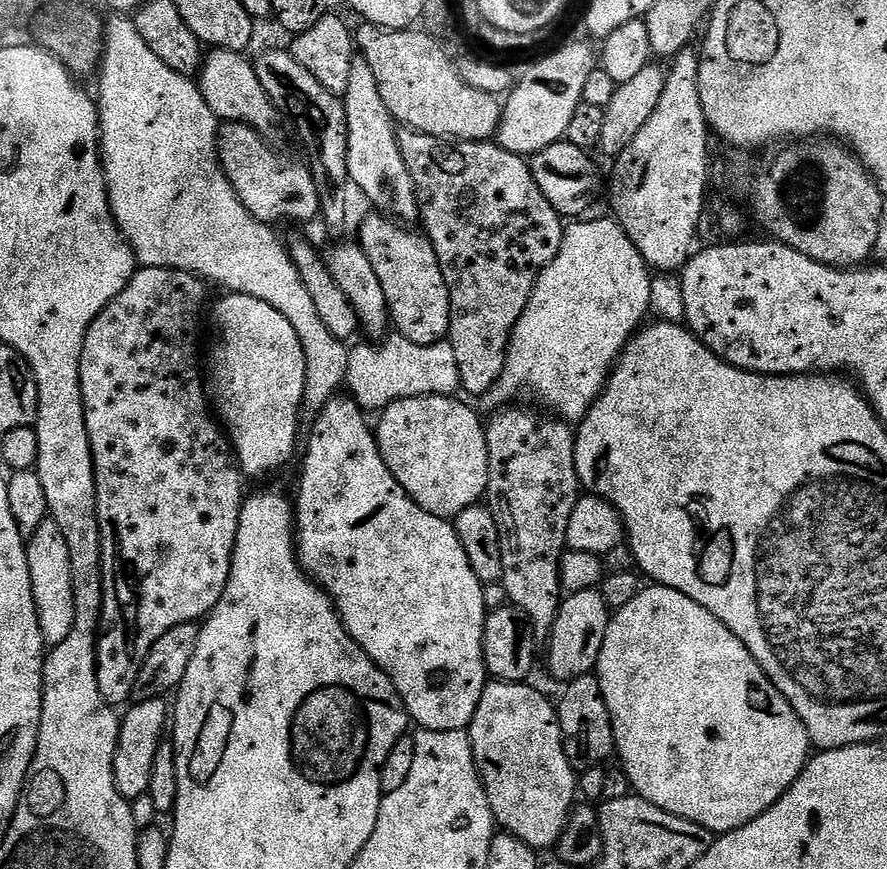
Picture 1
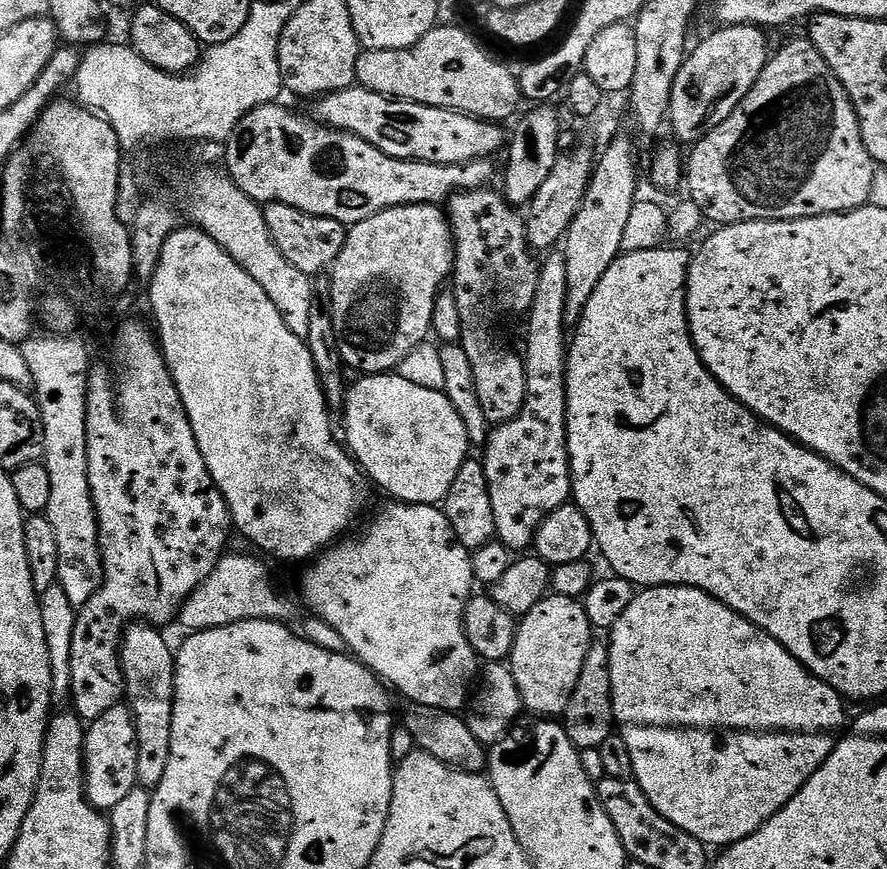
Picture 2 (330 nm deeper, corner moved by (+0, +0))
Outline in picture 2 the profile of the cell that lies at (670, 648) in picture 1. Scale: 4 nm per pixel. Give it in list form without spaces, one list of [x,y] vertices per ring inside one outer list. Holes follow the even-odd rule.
[[[667,584],[661,588],[646,588],[637,591],[634,602],[630,602],[630,606],[626,609],[626,614],[622,614],[622,618],[618,618],[618,622],[610,629],[612,640],[607,641],[608,653],[610,654],[610,682],[612,683],[612,715],[614,717],[615,727],[618,729],[618,736],[624,739],[624,748],[628,751],[628,756],[632,759],[632,772],[637,784],[640,785],[642,791],[646,794],[646,798],[652,803],[666,819],[674,822],[674,826],[678,826],[682,830],[686,830],[686,834],[690,834],[694,838],[698,838],[705,846],[713,846],[712,844],[720,844],[719,846],[727,846],[729,844],[737,844],[742,842],[742,838],[746,838],[750,834],[754,834],[762,827],[767,820],[774,818],[774,814],[778,814],[778,810],[782,810],[790,802],[790,798],[794,798],[794,794],[798,794],[798,790],[802,790],[802,786],[808,781],[812,775],[820,769],[826,762],[828,755],[836,749],[836,741],[838,737],[845,731],[846,720],[844,724],[844,704],[845,697],[833,690],[826,682],[822,682],[817,676],[813,676],[804,665],[794,659],[788,651],[768,632],[764,632],[756,624],[751,624],[741,612],[735,612],[730,606],[726,606],[722,601],[716,600],[709,592],[703,592],[701,588],[687,588],[681,584]]]

